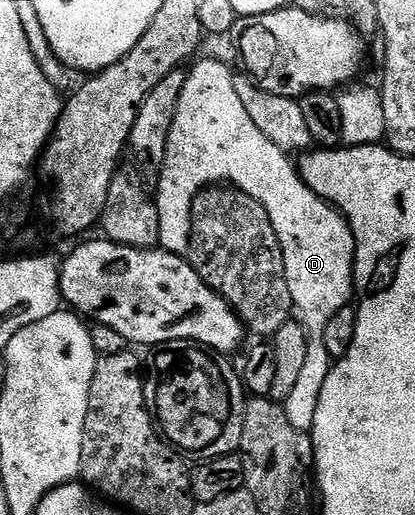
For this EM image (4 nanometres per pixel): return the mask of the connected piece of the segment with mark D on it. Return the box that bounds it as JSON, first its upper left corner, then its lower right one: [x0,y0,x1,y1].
[154,59,356,433]

